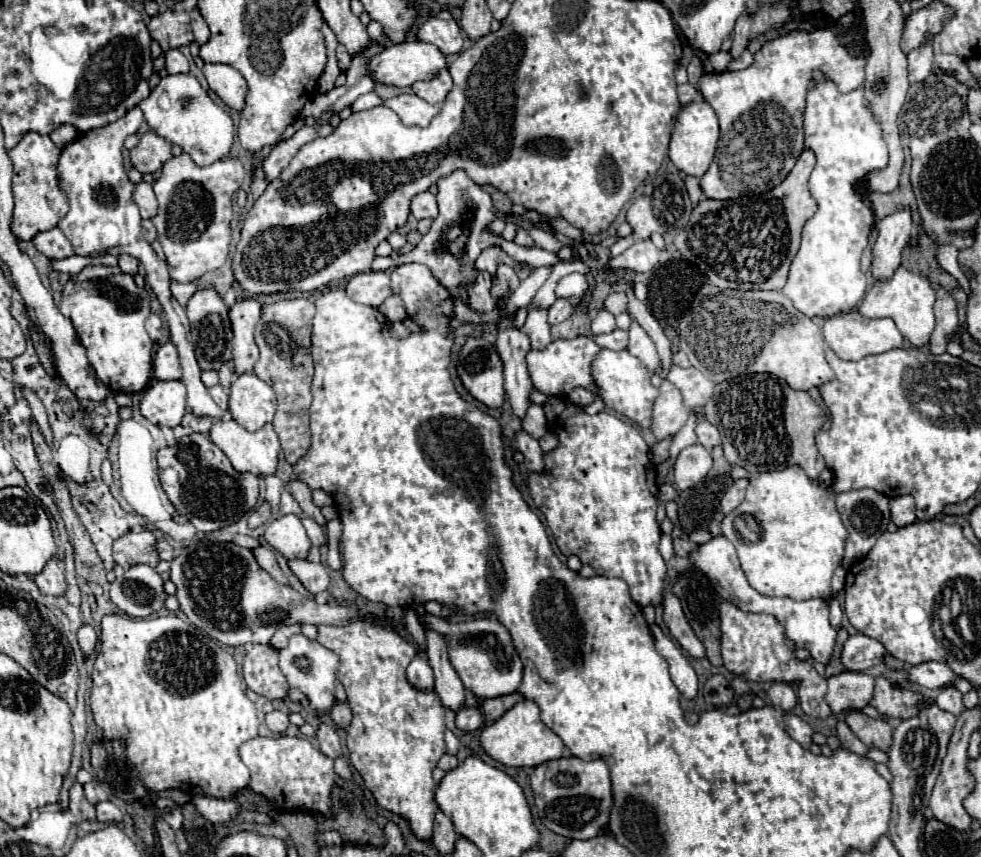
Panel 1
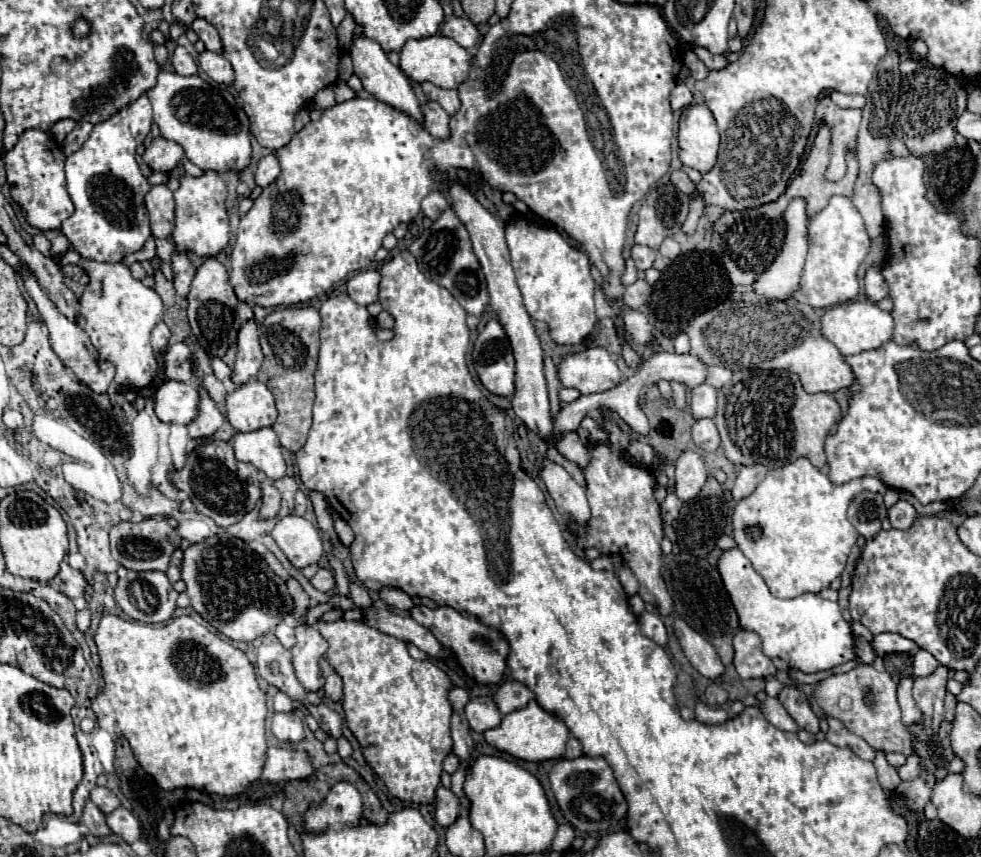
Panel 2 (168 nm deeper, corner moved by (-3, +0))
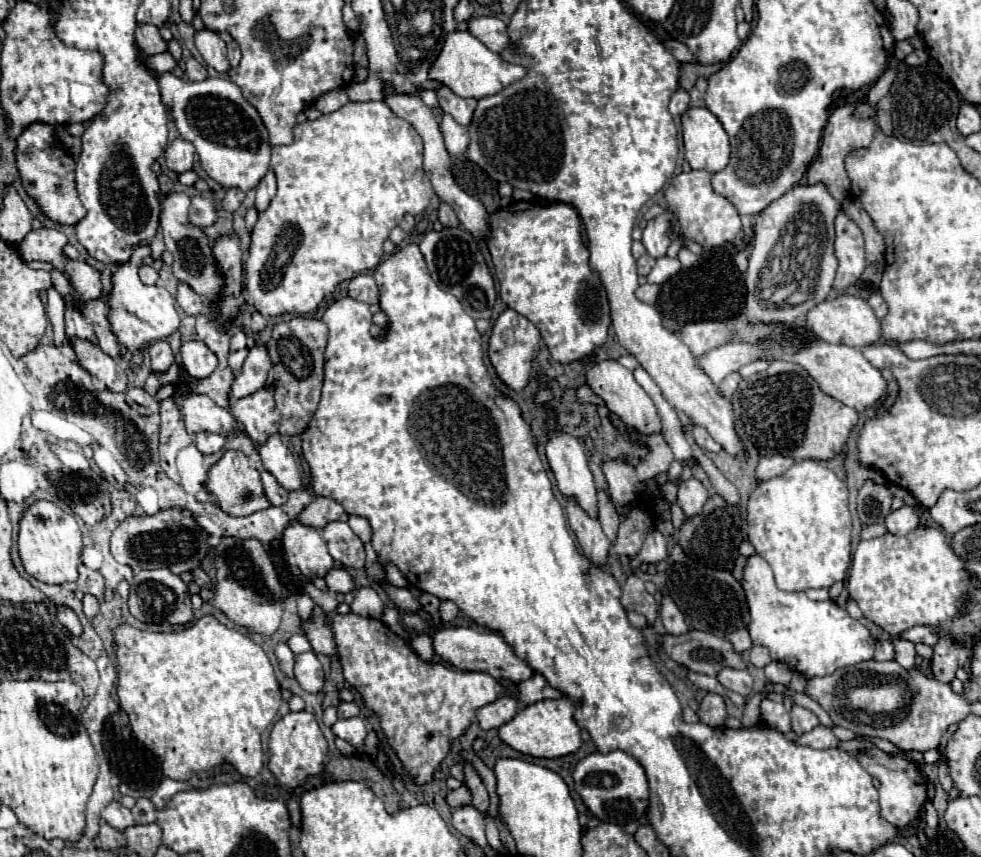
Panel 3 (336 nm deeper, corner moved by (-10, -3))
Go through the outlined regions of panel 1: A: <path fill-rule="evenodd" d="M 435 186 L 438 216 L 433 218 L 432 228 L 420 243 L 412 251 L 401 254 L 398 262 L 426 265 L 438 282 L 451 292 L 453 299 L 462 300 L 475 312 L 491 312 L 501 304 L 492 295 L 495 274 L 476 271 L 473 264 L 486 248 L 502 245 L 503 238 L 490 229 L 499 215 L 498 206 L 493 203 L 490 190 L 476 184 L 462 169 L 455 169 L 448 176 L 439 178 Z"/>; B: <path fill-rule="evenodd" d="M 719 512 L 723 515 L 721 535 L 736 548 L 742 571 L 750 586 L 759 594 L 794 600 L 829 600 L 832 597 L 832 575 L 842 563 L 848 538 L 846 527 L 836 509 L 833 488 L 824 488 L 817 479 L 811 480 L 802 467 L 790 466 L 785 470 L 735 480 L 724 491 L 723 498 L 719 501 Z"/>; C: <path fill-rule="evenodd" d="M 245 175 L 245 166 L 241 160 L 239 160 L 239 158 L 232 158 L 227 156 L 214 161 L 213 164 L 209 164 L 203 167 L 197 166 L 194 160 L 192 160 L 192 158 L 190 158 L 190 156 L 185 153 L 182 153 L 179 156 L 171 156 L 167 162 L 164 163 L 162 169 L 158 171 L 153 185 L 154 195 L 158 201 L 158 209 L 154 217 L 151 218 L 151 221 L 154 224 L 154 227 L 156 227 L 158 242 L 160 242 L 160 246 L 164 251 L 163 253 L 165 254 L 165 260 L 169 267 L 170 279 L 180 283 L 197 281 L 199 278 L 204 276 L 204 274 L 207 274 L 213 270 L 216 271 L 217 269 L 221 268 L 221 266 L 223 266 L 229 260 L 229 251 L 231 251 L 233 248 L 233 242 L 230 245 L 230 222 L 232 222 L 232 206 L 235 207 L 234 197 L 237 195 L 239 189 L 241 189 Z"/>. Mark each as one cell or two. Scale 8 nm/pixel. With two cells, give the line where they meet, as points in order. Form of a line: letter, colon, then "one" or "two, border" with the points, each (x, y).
A: two, border (478, 271), (474, 278), (463, 288), (466, 292), (467, 302)
B: two, border (749, 479), (741, 501), (723, 517)
C: one

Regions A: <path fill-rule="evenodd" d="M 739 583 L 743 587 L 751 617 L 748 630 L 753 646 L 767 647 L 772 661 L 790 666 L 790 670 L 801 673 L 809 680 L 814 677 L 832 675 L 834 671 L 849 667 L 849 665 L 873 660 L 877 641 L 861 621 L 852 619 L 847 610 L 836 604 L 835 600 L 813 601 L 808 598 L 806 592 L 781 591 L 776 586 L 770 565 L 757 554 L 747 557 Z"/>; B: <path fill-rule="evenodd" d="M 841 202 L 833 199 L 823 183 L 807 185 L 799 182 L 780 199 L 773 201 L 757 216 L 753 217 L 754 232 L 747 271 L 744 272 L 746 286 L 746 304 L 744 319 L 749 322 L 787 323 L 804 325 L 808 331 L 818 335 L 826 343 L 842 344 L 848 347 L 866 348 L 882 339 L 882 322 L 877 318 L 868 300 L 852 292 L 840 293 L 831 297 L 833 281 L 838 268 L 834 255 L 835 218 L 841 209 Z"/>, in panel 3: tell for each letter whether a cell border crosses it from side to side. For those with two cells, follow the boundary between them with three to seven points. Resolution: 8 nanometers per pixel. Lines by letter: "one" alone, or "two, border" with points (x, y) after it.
A: one
B: two, border (830, 298), (816, 304), (806, 314), (803, 323)

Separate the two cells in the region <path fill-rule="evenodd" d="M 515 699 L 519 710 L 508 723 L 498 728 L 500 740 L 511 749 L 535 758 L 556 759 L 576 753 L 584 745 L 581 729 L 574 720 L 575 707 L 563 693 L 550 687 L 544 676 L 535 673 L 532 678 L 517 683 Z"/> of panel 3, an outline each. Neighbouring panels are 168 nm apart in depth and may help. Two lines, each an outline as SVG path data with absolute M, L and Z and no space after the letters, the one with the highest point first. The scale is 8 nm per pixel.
M535 673L532 678L525 679L517 683L518 692L515 699L518 702L519 709L528 707L532 703L537 703L543 699L557 699L563 696L563 693L550 687L544 676Z
M566 697L543 699L519 709L516 716L498 728L500 740L511 749L535 758L556 759L576 753L584 745L581 729L574 720L575 707Z

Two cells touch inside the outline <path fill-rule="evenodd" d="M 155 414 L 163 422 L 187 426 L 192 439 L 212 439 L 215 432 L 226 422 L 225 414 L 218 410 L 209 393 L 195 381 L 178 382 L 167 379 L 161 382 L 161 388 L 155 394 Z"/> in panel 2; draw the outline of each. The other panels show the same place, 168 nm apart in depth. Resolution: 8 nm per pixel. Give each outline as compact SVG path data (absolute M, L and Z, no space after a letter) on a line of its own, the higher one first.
M167 379L155 394L155 414L169 424L189 425L200 411L201 396L195 381L178 382Z
M198 387L201 400L200 411L196 418L187 425L189 436L193 439L212 439L215 432L226 422L225 414L218 410L214 400L210 399L209 393L204 388Z

